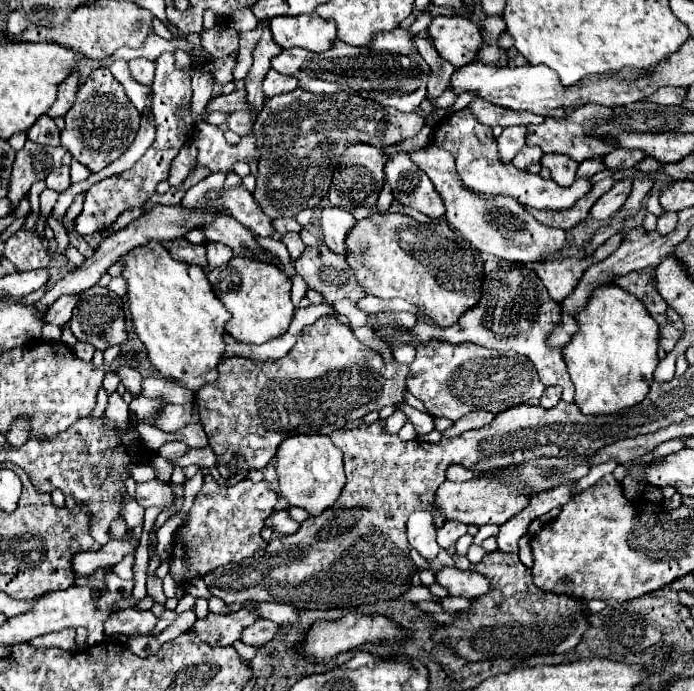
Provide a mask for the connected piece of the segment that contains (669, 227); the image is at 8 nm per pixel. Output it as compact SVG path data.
M663 211L659 221L657 221L657 231L661 235L667 235L675 229L675 225L677 225L677 213L675 211Z

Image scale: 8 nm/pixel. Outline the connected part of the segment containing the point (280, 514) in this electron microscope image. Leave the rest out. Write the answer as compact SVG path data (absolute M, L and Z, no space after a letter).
M273 511L267 519L265 519L265 527L271 527L273 531L281 533L281 535L289 535L295 533L295 529L299 529L299 523L291 521L287 517L287 511Z

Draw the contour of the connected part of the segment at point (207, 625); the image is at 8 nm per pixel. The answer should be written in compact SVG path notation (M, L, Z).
M241 609L231 615L209 613L209 617L195 621L193 631L197 633L199 641L211 647L227 647L239 639L239 629L245 629L247 625L255 623L255 619L257 615L247 609Z

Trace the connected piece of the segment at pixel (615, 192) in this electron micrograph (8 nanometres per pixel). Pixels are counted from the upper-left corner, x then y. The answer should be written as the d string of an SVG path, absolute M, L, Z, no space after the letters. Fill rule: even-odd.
M631 179L615 181L613 187L597 199L597 203L591 207L589 213L599 221L609 219L611 215L615 215L623 207L623 203L627 201L629 193L631 193Z

